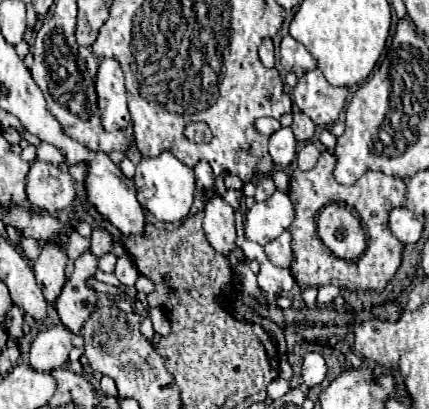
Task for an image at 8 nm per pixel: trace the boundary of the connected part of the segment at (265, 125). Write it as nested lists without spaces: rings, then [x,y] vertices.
[[[260,117],[260,119],[256,119],[254,127],[256,127],[256,131],[260,131],[262,135],[270,137],[270,135],[272,135],[274,131],[278,131],[282,125],[280,125],[280,121],[276,121],[276,119],[270,119],[270,117]]]

